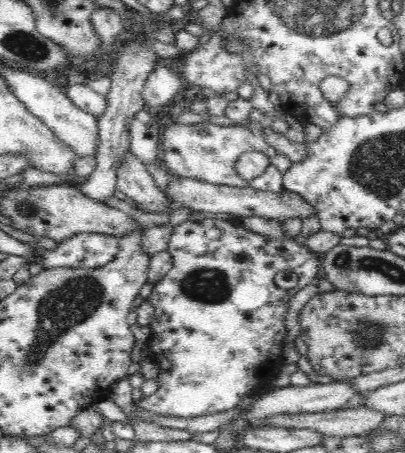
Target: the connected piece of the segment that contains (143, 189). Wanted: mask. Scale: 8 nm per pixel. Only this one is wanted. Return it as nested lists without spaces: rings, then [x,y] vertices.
[[[130,151],[122,160],[122,164],[118,164],[117,178],[117,188],[126,194],[126,198],[137,208],[150,213],[170,213],[172,210],[164,190],[156,186],[144,162]]]

